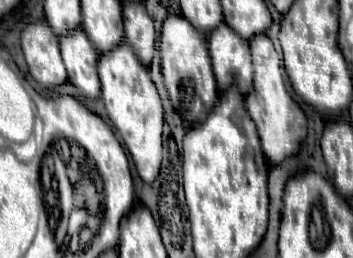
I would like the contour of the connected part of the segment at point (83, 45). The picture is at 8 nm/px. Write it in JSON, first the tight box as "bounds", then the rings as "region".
{"bounds":[60,30,100,100],"region":[[[82,30],[72,32],[60,40],[62,60],[68,70],[68,82],[76,86],[76,90],[90,100],[100,96],[100,80],[96,72],[98,52],[86,38]]]}

